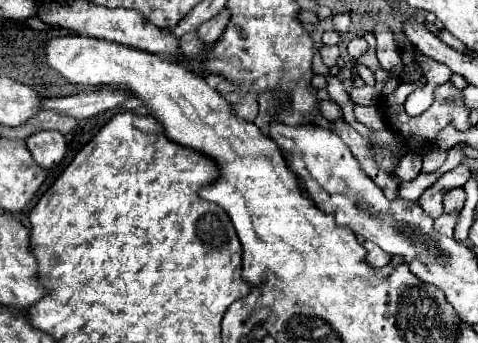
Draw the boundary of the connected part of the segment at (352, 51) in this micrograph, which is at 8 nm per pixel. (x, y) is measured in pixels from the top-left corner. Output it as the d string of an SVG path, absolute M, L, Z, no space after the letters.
M356 37L356 39L352 39L352 41L348 43L348 55L350 55L352 59L362 57L362 55L366 53L366 49L368 49L368 43L366 43L362 37Z

